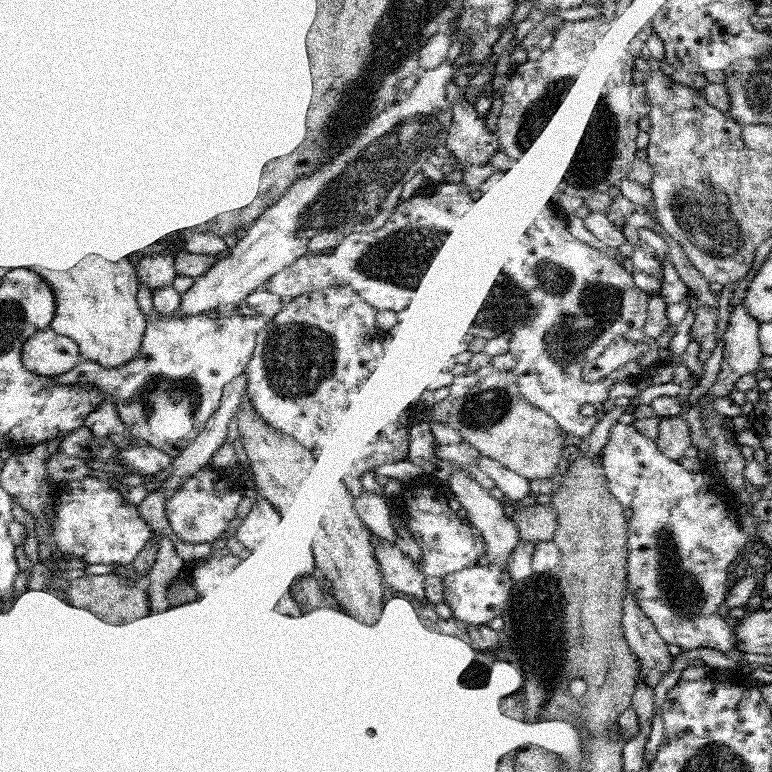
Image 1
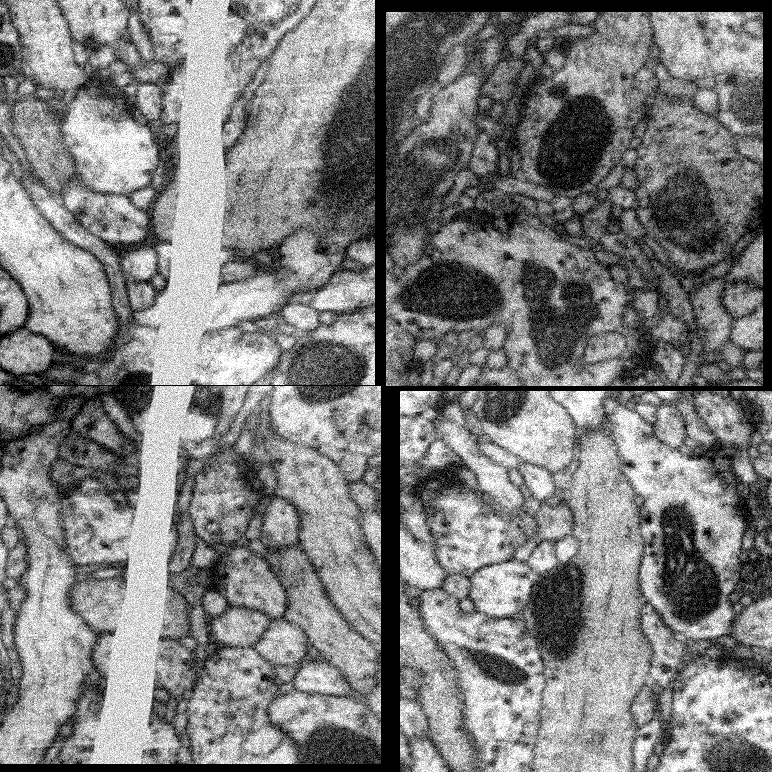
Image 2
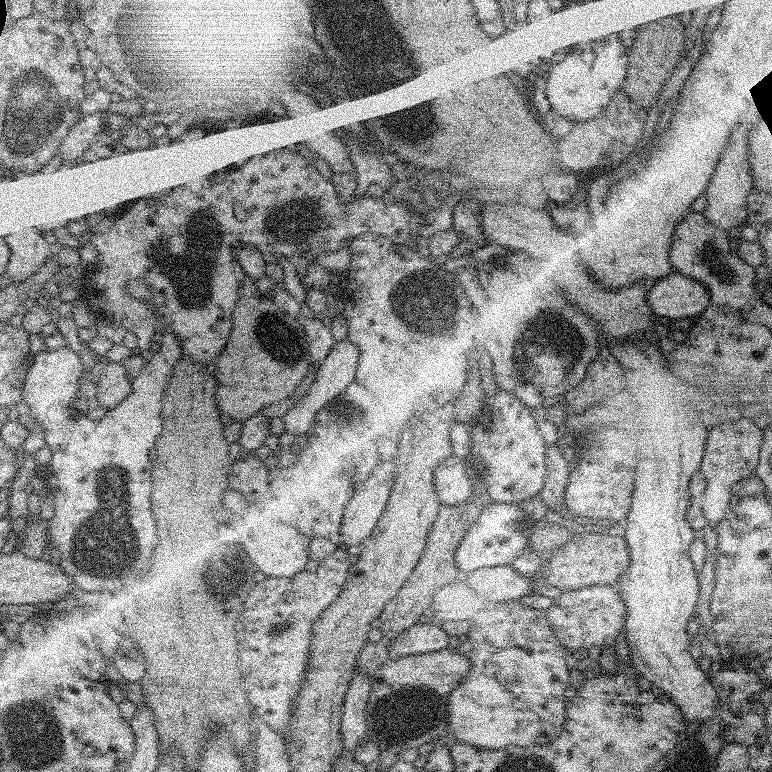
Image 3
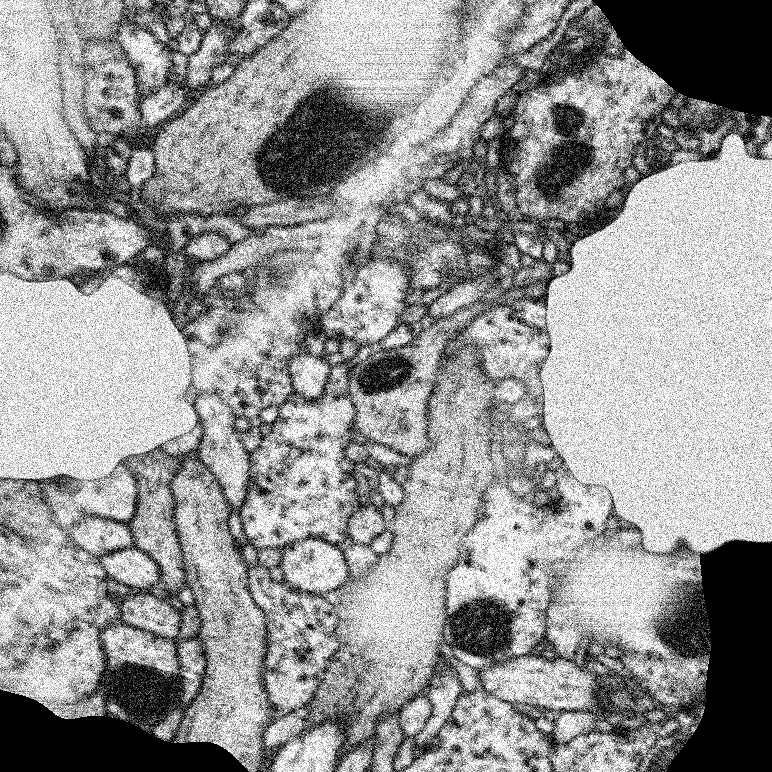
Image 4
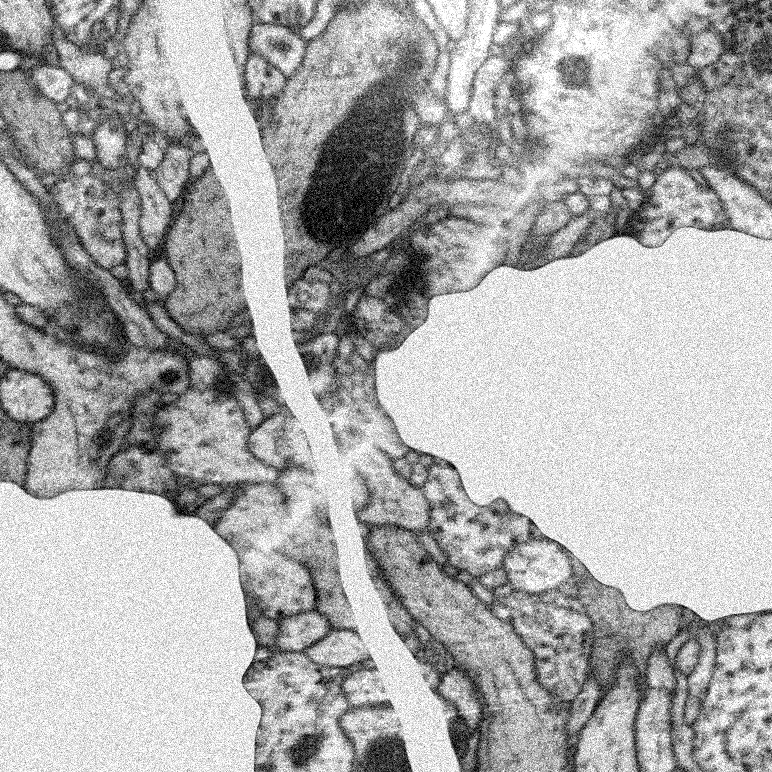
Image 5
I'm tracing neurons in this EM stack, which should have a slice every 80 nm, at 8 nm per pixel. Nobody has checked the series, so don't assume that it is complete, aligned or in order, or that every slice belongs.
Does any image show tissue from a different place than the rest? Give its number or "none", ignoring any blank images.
none

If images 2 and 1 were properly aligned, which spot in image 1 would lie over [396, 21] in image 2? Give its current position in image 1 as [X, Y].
[387, 3]

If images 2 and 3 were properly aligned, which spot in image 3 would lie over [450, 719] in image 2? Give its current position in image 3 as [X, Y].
[332, 671]

